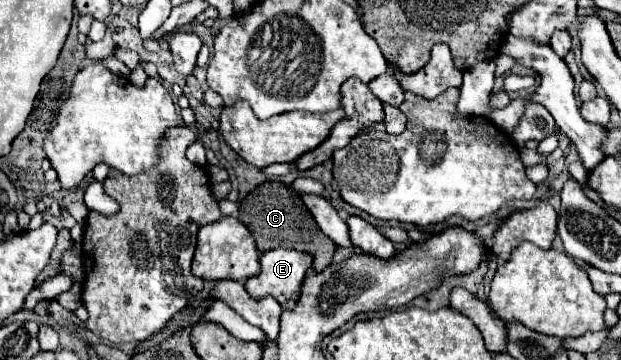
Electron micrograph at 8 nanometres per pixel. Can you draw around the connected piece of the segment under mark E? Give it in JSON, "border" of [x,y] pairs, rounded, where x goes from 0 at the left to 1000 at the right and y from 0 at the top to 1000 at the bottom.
{"border":[[[436,692],[436,697],[427,697],[420,708],[420,758],[414,769],[401,769],[395,797],[401,814],[411,819],[411,831],[420,831],[420,825],[443,825],[456,858],[472,858],[481,819],[485,819],[485,792],[488,792],[488,775],[491,775],[491,758],[494,747],[501,742],[504,731],[504,708],[498,703],[488,703],[488,697],[475,697],[475,692]]]}

